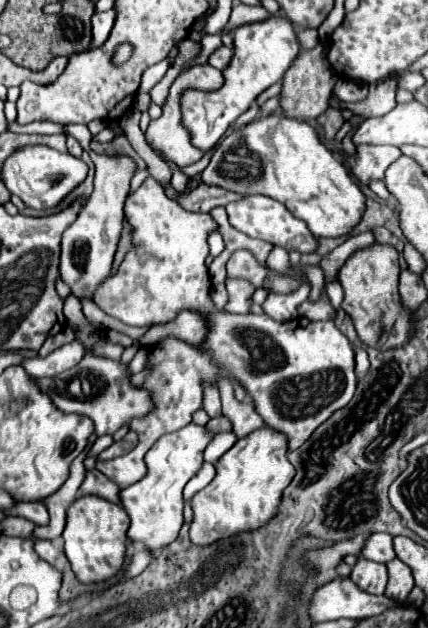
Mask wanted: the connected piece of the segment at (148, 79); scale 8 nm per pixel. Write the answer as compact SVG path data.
M178 42L175 43L165 60L155 64L154 66L151 66L144 71L138 91L149 93L149 91L162 79L174 58L178 54L177 44Z

